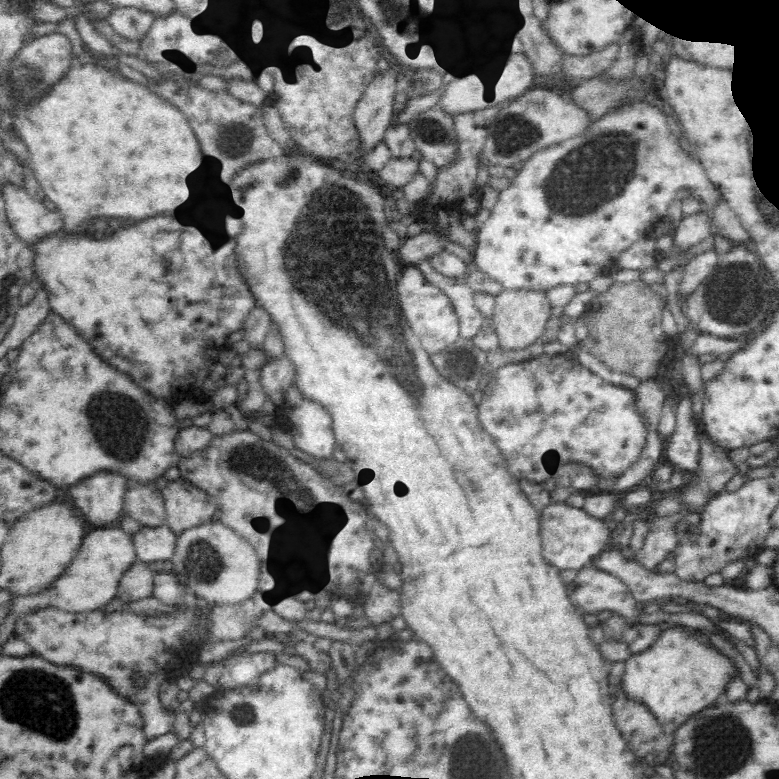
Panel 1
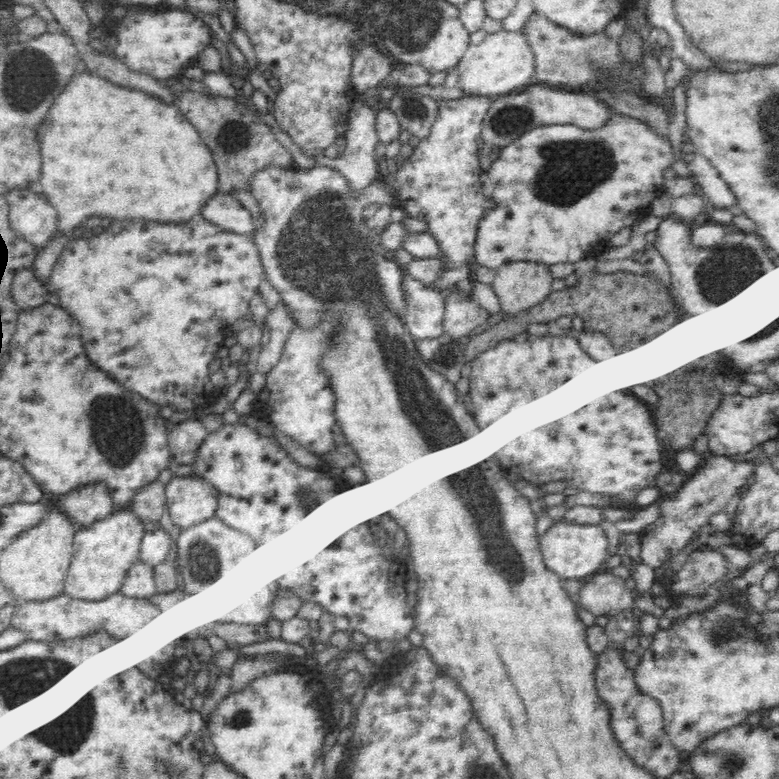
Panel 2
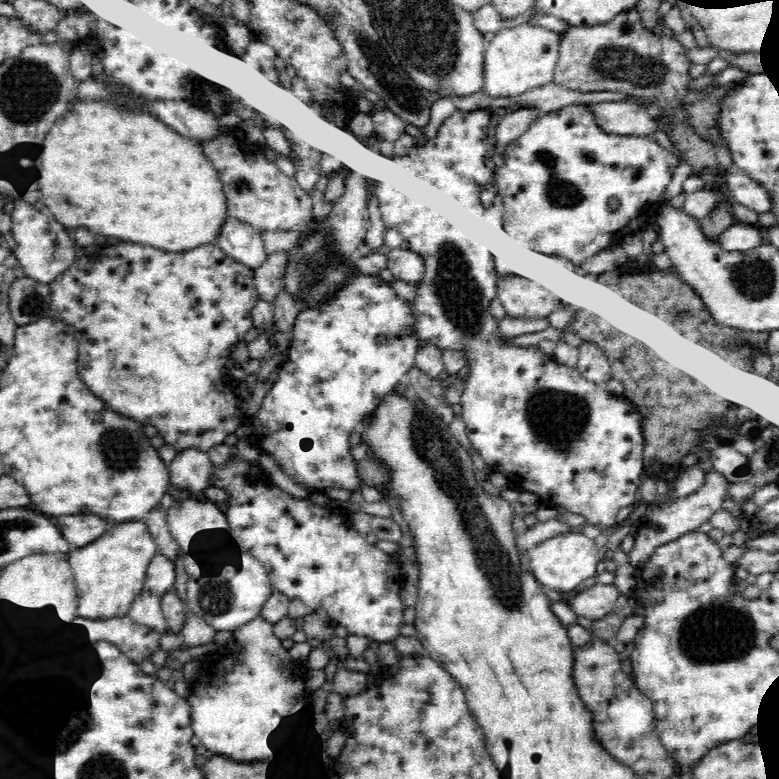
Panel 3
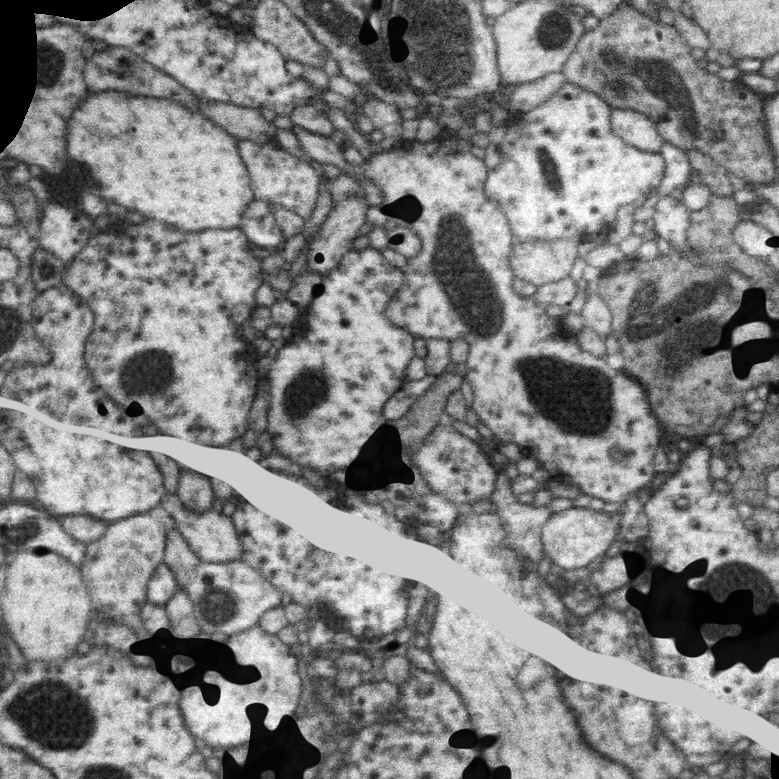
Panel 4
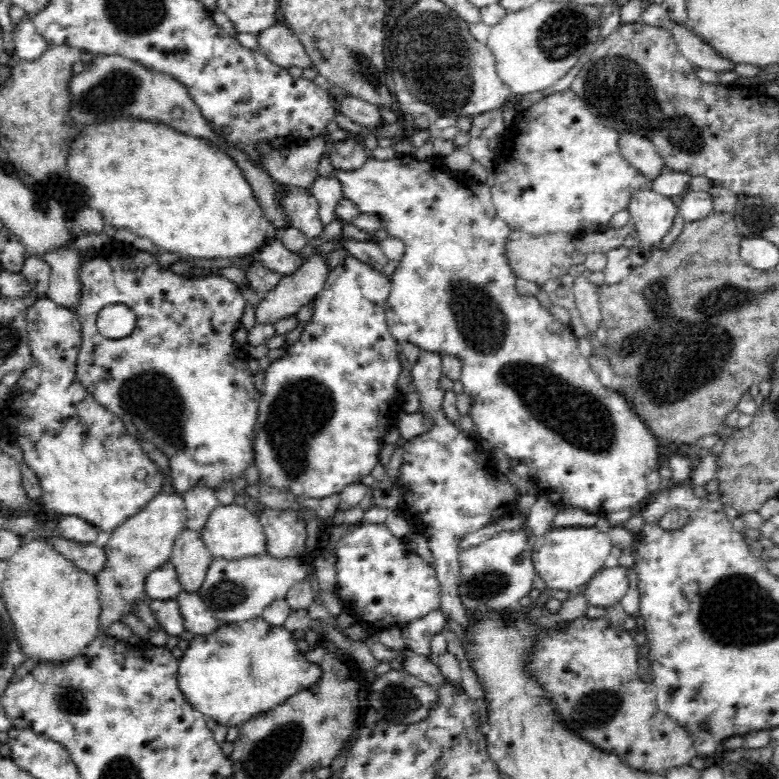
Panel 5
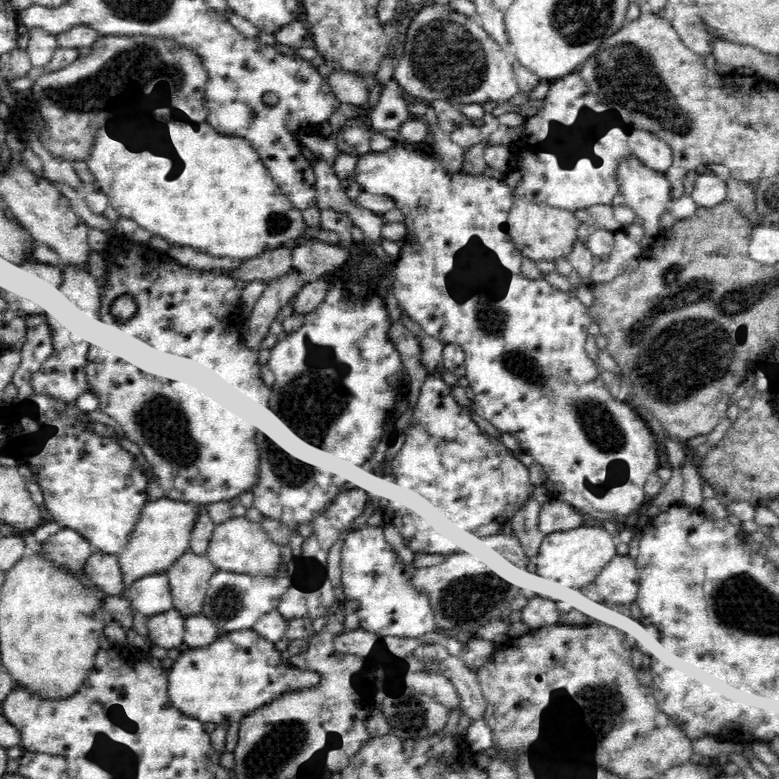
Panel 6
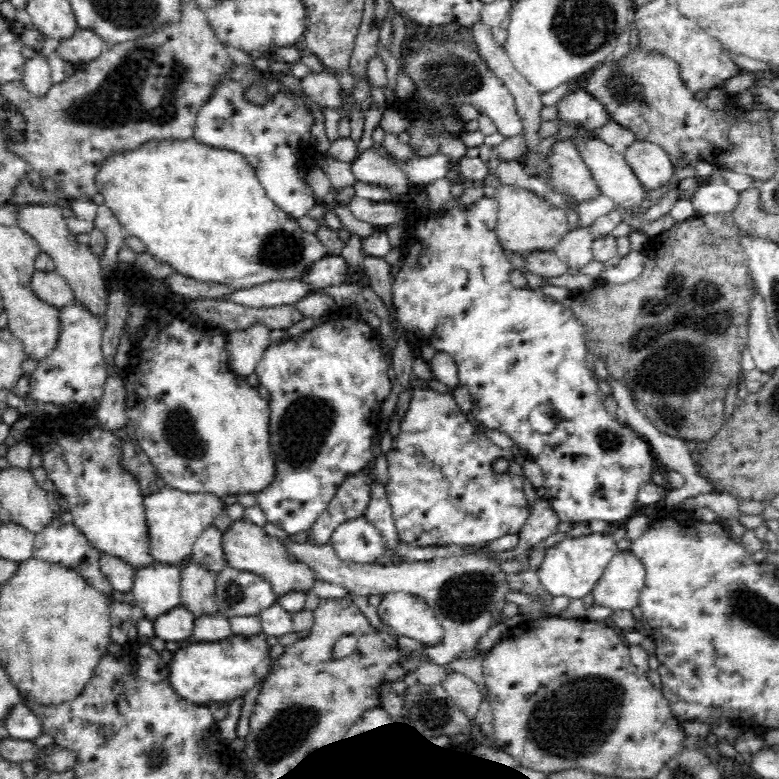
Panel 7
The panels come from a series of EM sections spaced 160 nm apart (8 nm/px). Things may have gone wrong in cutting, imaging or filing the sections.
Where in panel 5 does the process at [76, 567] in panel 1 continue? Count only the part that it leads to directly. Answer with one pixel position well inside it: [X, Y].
[140, 546]

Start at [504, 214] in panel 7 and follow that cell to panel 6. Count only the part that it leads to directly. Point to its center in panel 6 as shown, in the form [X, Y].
[543, 233]

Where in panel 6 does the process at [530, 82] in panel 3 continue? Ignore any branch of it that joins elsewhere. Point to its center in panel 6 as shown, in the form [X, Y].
[553, 29]

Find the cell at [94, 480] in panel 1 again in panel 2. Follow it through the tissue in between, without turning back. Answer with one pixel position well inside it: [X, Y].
[86, 507]

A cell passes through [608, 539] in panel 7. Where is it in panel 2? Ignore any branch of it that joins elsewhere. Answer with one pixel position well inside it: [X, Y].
[572, 552]

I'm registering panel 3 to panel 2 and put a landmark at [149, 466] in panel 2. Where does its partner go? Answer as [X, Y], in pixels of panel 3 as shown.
[148, 481]

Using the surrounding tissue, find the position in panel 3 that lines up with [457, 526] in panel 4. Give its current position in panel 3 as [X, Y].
[445, 553]

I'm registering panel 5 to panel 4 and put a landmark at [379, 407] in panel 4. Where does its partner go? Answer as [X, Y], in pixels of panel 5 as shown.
[373, 423]

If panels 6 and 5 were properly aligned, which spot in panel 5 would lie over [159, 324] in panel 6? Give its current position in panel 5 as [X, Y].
[153, 335]

